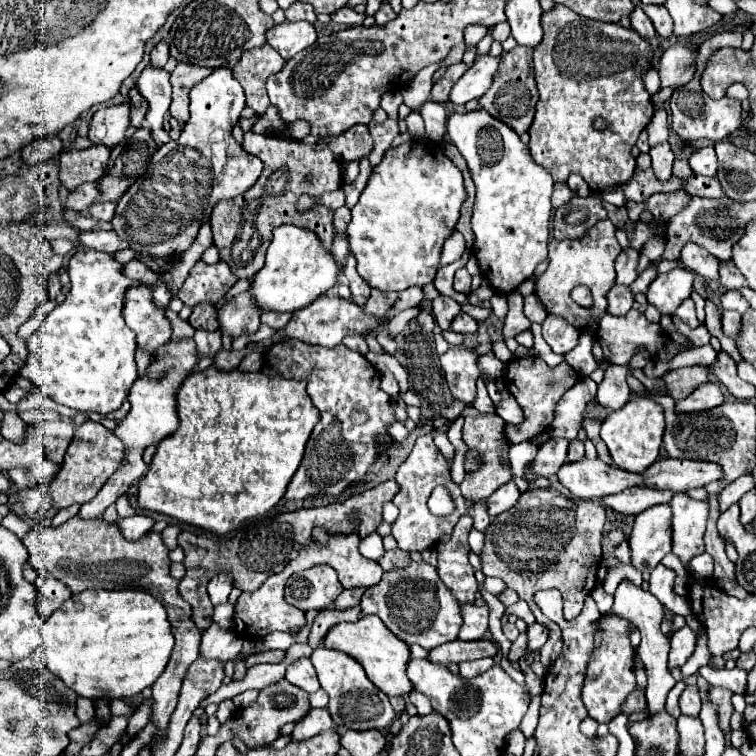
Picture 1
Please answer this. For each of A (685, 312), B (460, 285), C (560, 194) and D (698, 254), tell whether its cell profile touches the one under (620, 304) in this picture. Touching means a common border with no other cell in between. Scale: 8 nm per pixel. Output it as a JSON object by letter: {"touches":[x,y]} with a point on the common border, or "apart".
{"A":"apart","B":"apart","C":"apart","D":"apart"}

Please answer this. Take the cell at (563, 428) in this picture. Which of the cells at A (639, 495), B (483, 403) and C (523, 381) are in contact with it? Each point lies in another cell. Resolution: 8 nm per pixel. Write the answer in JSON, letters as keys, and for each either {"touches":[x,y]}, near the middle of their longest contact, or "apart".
{"A":"apart","B":"apart","C":{"touches":[558,401]}}

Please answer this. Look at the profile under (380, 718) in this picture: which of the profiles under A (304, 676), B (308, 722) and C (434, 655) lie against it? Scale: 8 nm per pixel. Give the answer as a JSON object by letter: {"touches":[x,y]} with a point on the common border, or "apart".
{"A":{"touches":[316,672]},"B":{"touches":[333,718]},"C":"apart"}

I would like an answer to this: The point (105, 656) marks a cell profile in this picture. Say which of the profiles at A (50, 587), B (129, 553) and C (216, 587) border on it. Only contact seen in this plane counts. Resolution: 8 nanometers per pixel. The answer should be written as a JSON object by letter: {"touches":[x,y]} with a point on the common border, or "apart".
{"A":{"touches":[58,607]},"B":{"touches":[161,605]},"C":"apart"}

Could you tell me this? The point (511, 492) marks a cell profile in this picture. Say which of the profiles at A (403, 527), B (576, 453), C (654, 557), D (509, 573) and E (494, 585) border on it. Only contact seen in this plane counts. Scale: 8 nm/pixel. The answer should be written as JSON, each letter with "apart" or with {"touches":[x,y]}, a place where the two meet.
{"A":{"touches":[487,509]},"B":"apart","C":"apart","D":{"touches":[511,508]},"E":"apart"}

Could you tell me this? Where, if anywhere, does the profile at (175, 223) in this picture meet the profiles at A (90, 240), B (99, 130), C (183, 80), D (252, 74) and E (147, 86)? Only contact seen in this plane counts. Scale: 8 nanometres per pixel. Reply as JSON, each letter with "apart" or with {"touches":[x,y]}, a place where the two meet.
{"A":{"touches":[120,237]},"B":"apart","C":{"touches":[189,94]},"D":{"touches":[241,86]},"E":{"touches":[166,143]}}

